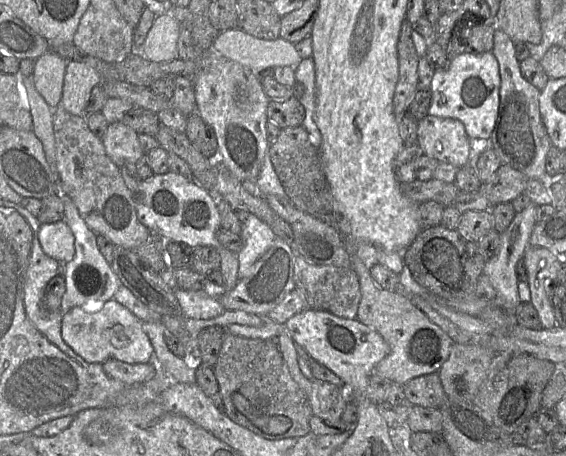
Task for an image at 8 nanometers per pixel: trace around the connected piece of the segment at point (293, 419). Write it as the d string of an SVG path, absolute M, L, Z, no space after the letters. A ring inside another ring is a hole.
M224 331L213 367L224 413L235 423L265 439L299 438L310 432L311 406L291 377L279 348L270 340L250 339Z

